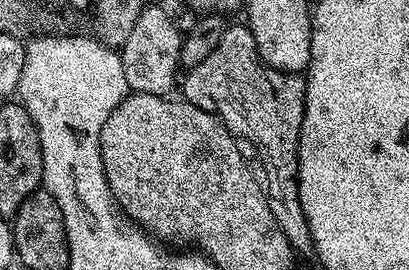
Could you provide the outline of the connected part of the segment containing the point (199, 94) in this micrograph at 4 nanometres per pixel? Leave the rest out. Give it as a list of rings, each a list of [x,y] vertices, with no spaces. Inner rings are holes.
[[[244,23],[232,25],[228,30],[225,28],[221,32],[221,42],[214,51],[203,59],[202,63],[187,70],[182,77],[183,100],[202,111],[215,113],[241,142],[249,141],[253,151],[260,156],[260,161],[264,164],[263,180],[266,182],[266,192],[270,198],[270,211],[274,211],[278,227],[282,227],[286,239],[297,254],[313,252],[310,227],[306,223],[306,215],[302,215],[298,199],[298,143],[304,114],[304,83],[303,76],[283,73],[280,69],[265,65],[254,43],[252,30]]]

